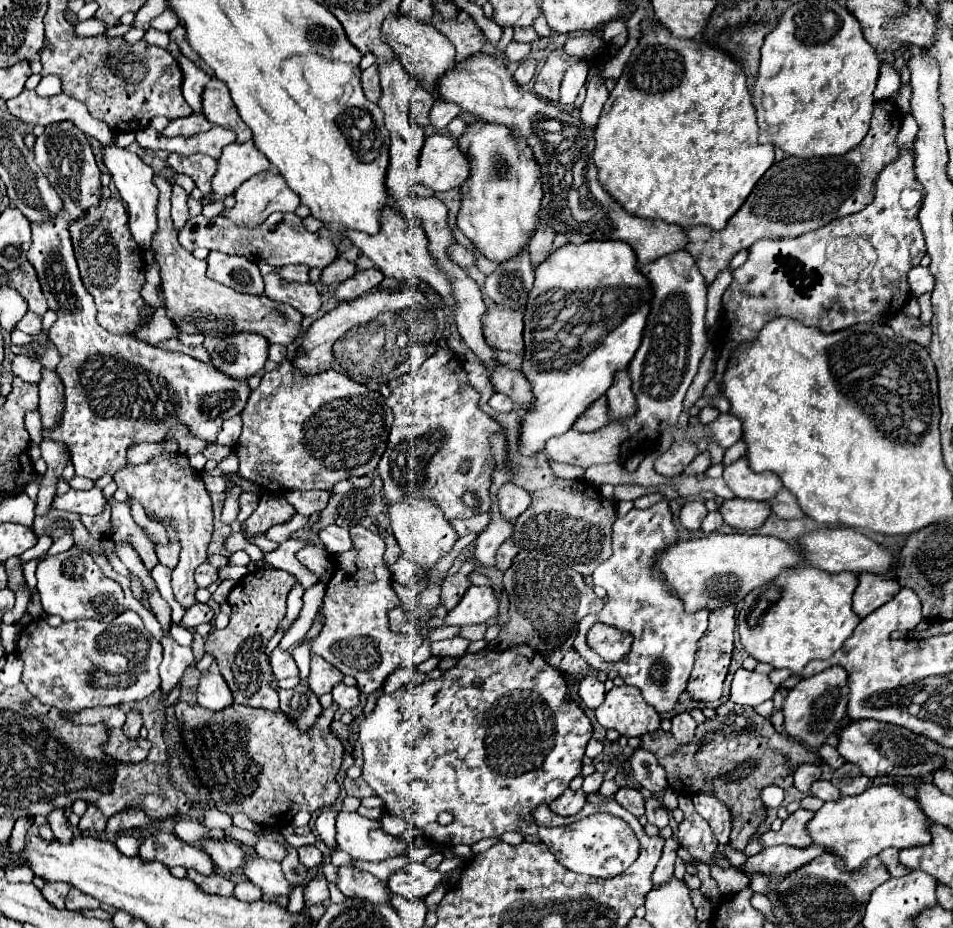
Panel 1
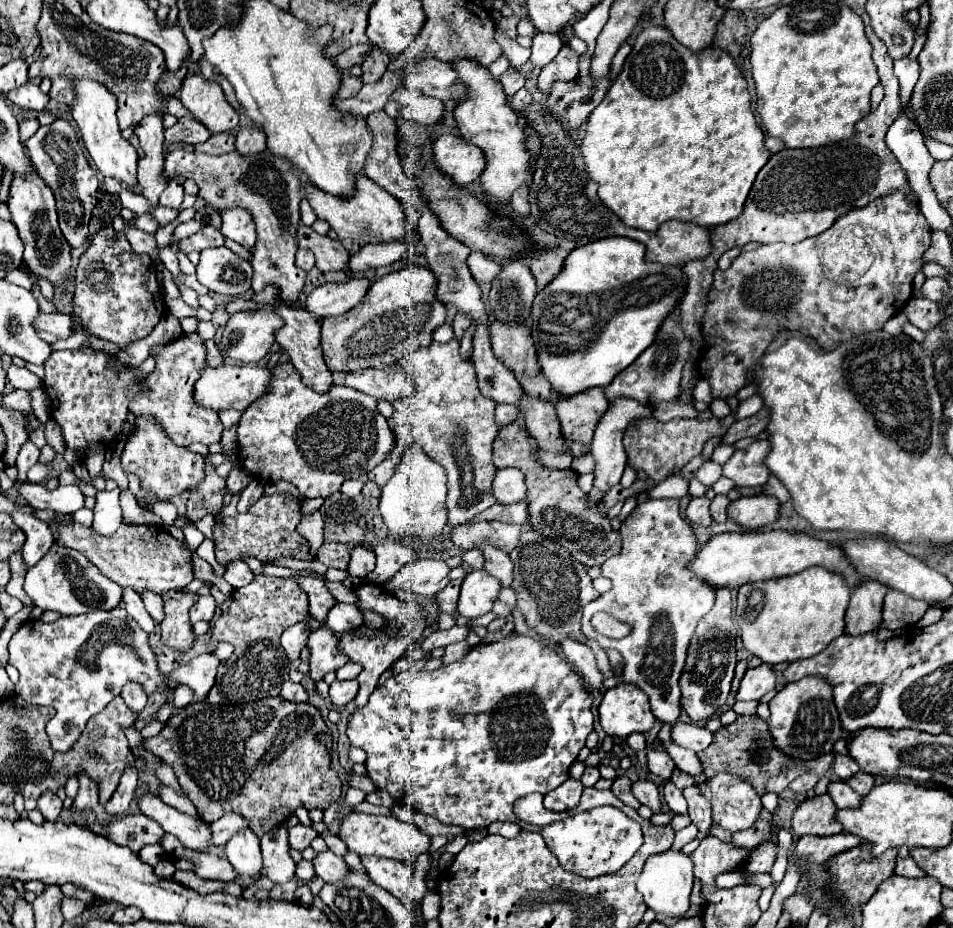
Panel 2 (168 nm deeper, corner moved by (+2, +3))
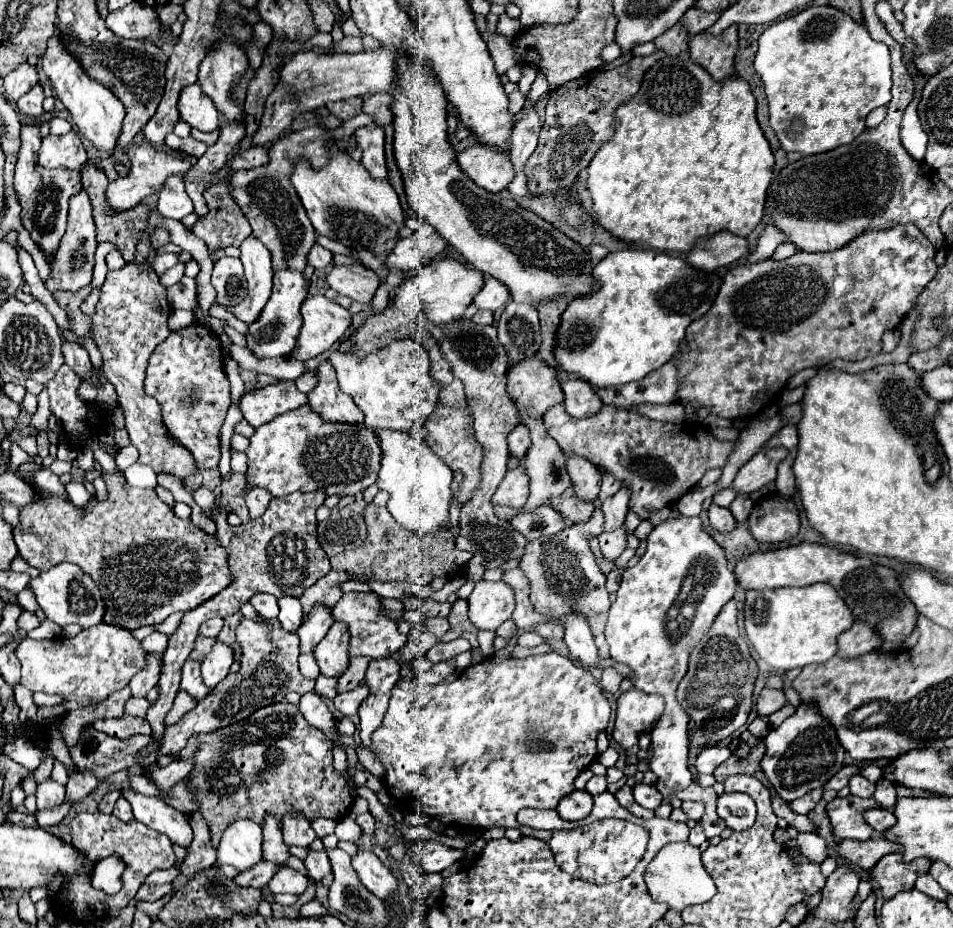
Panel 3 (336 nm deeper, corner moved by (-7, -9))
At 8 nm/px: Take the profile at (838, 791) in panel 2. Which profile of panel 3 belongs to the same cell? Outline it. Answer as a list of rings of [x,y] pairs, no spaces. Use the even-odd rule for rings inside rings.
[[[869,808],[869,810],[863,812],[863,818],[875,830],[875,834],[881,834],[881,830],[887,830],[895,822],[893,812],[883,810],[883,808]]]

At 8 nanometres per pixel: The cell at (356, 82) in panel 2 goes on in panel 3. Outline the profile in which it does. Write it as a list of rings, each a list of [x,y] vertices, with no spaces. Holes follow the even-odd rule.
[[[351,98],[351,100],[341,100],[341,102],[331,102],[327,104],[327,110],[335,114],[339,120],[349,120],[361,114],[361,104],[363,104],[361,98]]]

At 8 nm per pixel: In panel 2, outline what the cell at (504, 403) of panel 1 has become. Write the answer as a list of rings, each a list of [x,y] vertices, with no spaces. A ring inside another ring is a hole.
[[[498,404],[496,406],[496,426],[504,428],[504,426],[508,426],[508,422],[512,422],[516,418],[518,418],[516,406],[510,406],[510,404]]]

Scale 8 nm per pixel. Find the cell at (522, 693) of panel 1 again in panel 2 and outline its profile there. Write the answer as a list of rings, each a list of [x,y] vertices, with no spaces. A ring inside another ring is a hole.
[[[508,636],[504,640],[492,642],[492,644],[478,644],[474,646],[462,660],[450,664],[450,666],[440,666],[434,672],[400,672],[400,674],[392,674],[384,680],[384,684],[380,684],[368,698],[366,706],[358,708],[354,714],[350,714],[348,718],[348,726],[346,726],[346,736],[350,740],[350,744],[360,746],[366,754],[366,770],[368,776],[372,778],[372,782],[376,784],[376,788],[386,790],[396,802],[406,802],[415,812],[422,812],[428,816],[438,818],[442,824],[458,824],[464,826],[466,830],[472,828],[486,828],[496,820],[502,822],[516,822],[520,828],[524,830],[532,830],[536,832],[536,826],[526,824],[522,820],[518,820],[512,812],[512,804],[516,798],[526,796],[530,792],[540,792],[540,794],[548,794],[550,790],[554,790],[556,786],[560,786],[566,778],[568,778],[568,768],[570,764],[578,758],[580,748],[586,742],[586,736],[594,730],[594,714],[592,714],[592,696],[590,692],[584,688],[584,682],[580,678],[580,674],[554,650],[550,648],[546,642],[534,640],[530,636]]]

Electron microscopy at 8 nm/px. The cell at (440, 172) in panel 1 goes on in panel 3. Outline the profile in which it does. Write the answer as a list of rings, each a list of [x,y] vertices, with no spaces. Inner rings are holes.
[[[481,144],[469,146],[457,154],[459,168],[481,188],[501,192],[513,180],[513,164],[505,152]]]

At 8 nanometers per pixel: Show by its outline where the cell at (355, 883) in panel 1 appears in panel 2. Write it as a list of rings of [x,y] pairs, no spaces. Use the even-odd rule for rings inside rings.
[[[324,850],[324,852],[316,854],[312,864],[314,864],[314,872],[320,878],[324,878],[324,882],[338,882],[348,872],[346,862],[330,850]]]

